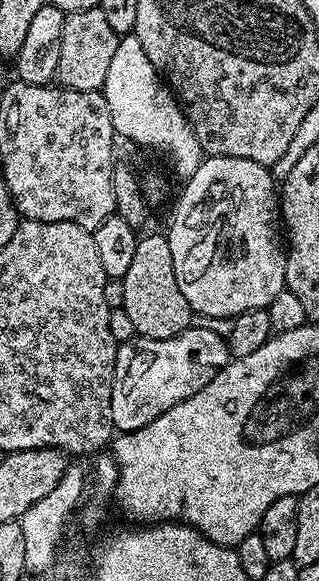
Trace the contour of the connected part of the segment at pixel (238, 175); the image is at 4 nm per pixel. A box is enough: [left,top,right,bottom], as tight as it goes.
[167,156,286,318]

